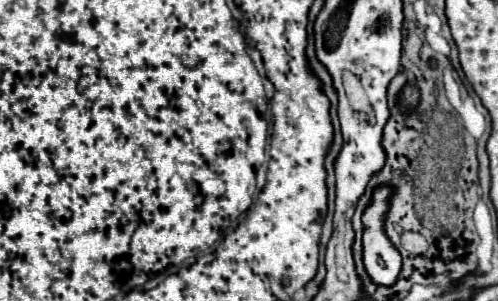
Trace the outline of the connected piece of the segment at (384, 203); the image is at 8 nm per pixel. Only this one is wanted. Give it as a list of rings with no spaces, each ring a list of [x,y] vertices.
[[[380,187],[374,191],[374,203],[366,209],[362,221],[366,225],[366,231],[364,231],[364,265],[366,265],[366,271],[370,273],[370,277],[378,283],[378,285],[392,285],[396,283],[398,279],[398,273],[402,269],[402,257],[400,253],[394,249],[394,245],[388,241],[386,233],[384,233],[384,215],[388,211],[388,205],[390,205],[390,195],[394,191],[390,191],[390,187]]]

